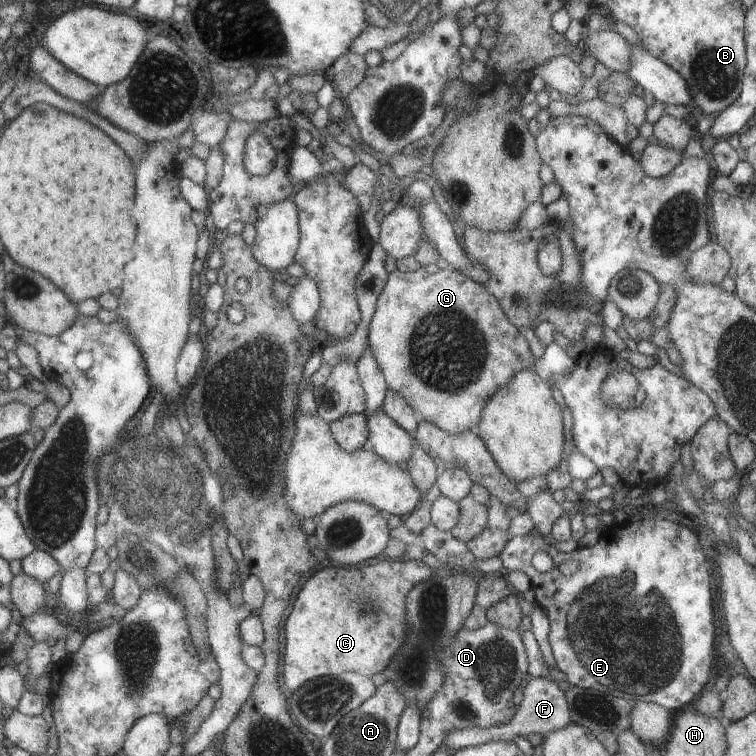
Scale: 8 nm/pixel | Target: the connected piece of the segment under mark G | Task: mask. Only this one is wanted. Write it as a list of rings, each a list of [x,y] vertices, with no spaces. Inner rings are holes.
[[[424,267],[408,273],[390,273],[369,322],[368,343],[387,388],[398,394],[419,420],[433,423],[452,435],[475,430],[488,400],[501,387],[506,387],[518,372],[532,369],[537,360],[526,338],[502,311],[498,300],[482,283],[453,268],[439,270],[436,274],[428,274]]]

